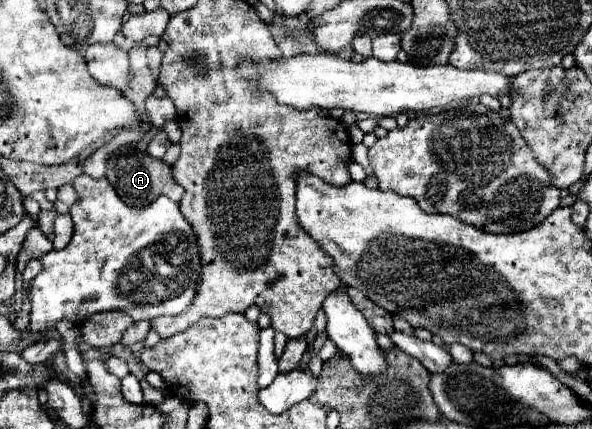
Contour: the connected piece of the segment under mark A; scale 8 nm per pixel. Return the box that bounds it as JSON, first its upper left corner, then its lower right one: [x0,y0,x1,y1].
[106,147,184,207]

